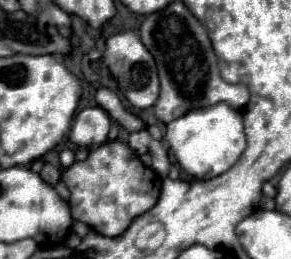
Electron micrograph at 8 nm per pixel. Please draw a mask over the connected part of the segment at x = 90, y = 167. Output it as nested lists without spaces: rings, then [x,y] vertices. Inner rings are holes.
[[[106,142],[92,150],[86,160],[74,162],[62,172],[62,182],[72,194],[70,210],[74,220],[88,224],[104,236],[120,236],[136,216],[156,204],[162,186],[162,178],[146,168],[136,152],[132,152],[124,142]]]

